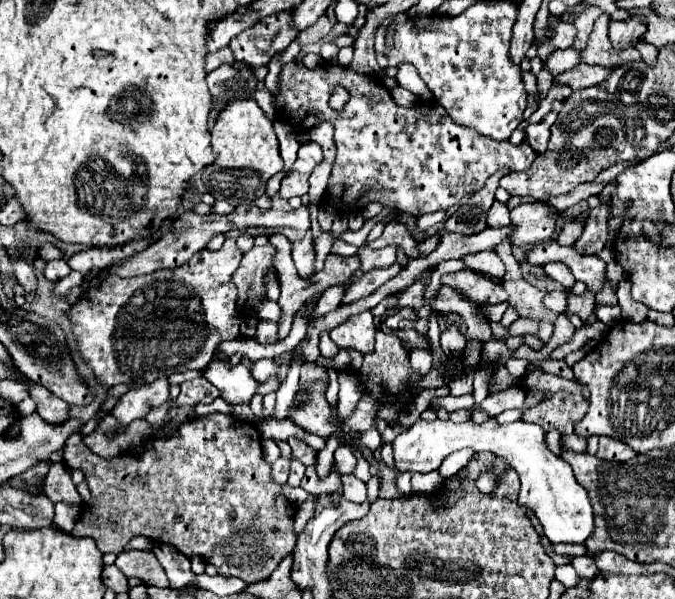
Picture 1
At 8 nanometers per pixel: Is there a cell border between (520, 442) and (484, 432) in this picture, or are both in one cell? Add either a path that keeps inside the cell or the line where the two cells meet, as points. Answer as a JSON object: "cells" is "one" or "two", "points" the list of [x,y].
{"cells":"one","points":[[503,441]]}

